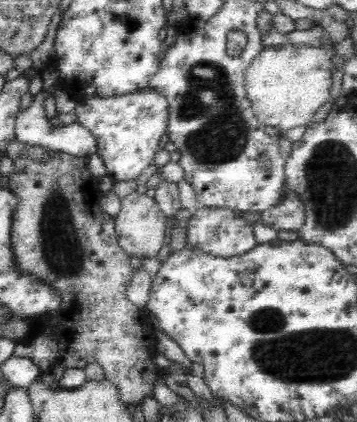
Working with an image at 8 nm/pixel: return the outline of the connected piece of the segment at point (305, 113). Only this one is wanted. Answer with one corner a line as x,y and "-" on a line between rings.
284,45
265,48
245,71
245,90
258,121
276,127
279,131
280,153
290,155
292,141
286,133
300,125
307,126
310,119
330,97
332,89
332,62
324,49
310,49
308,45

